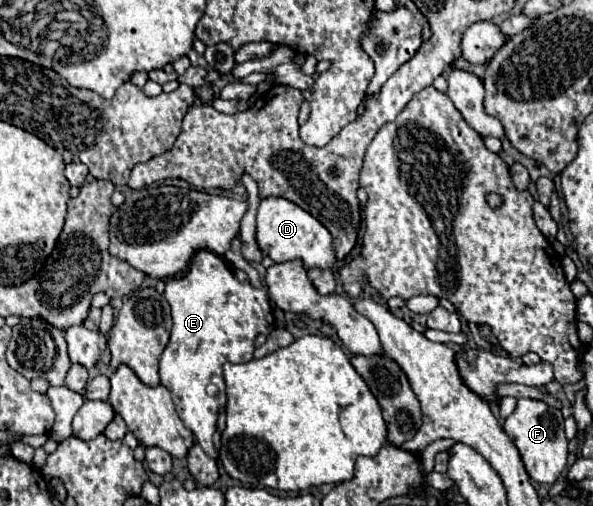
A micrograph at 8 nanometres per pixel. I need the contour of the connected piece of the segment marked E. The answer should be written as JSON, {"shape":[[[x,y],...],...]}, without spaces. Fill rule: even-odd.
{"shape":[[[199,251],[185,277],[181,279],[169,279],[165,287],[165,299],[171,305],[171,315],[173,315],[173,329],[171,329],[171,339],[169,345],[165,347],[159,363],[159,375],[161,383],[171,391],[175,409],[185,423],[187,429],[193,431],[197,437],[199,445],[203,447],[205,455],[217,457],[217,451],[213,447],[213,433],[217,425],[219,411],[225,409],[227,405],[227,393],[225,393],[225,379],[223,379],[223,363],[247,363],[253,359],[255,351],[255,337],[257,335],[269,335],[275,329],[275,317],[273,317],[273,307],[269,303],[269,291],[267,287],[253,287],[249,281],[239,281],[233,271],[227,267],[227,263],[211,253],[211,251]],[[215,383],[219,387],[217,397],[209,397],[205,393],[205,385]]]}

